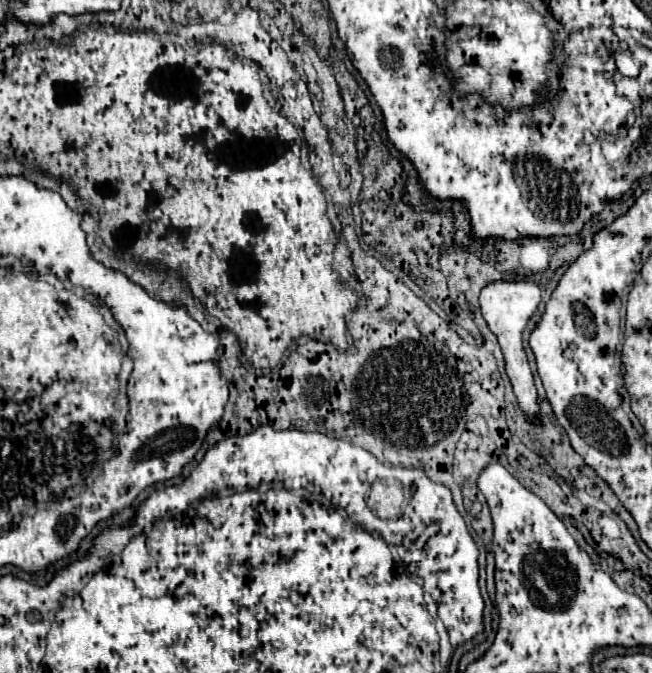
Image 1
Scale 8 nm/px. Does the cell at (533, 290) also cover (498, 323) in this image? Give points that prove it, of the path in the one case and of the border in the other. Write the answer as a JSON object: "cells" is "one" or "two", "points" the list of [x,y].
{"cells":"one","points":[[516,311]]}

